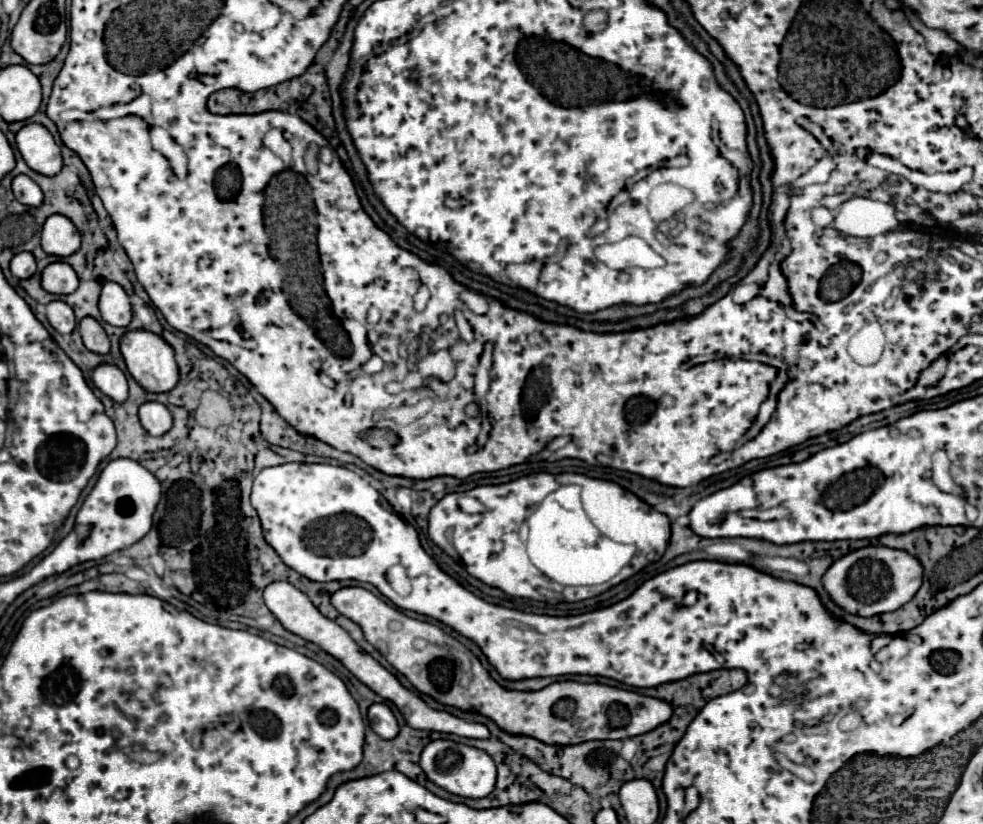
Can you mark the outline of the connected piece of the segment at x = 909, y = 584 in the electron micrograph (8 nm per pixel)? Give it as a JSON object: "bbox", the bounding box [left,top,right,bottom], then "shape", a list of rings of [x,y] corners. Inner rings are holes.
{"bbox":[822,546,924,616],"shape":[[[866,546],[854,550],[836,560],[822,578],[824,588],[828,590],[832,600],[850,614],[858,616],[874,616],[898,610],[914,598],[914,594],[922,586],[922,580],[924,570],[920,560],[906,550],[896,550],[888,546]]]}

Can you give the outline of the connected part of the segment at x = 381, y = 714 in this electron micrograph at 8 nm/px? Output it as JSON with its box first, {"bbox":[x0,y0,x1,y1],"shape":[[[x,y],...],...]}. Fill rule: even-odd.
{"bbox":[368,704,398,740],"shape":[[[372,704],[368,708],[368,722],[380,738],[390,740],[398,734],[398,722],[386,704]]]}

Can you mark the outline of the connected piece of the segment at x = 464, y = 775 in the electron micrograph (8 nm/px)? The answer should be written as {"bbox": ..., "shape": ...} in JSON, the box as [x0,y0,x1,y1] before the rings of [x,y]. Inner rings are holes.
{"bbox":[420,740,496,798],"shape":[[[434,740],[434,742],[426,744],[422,750],[422,756],[420,756],[420,766],[422,766],[424,774],[428,776],[428,780],[432,780],[436,786],[444,788],[446,792],[458,794],[462,798],[488,796],[496,784],[494,760],[486,752],[482,752],[474,746],[466,746],[466,744],[452,742],[452,740]]]}

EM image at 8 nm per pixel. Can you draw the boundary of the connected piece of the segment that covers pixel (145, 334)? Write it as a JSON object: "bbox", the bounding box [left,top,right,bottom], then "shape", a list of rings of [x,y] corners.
{"bbox":[120,330,178,392],"shape":[[[130,330],[120,340],[120,352],[126,360],[126,368],[132,378],[148,392],[168,392],[178,382],[178,364],[174,360],[172,346],[150,330]]]}

